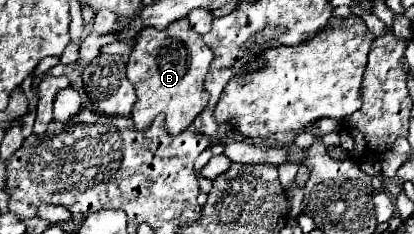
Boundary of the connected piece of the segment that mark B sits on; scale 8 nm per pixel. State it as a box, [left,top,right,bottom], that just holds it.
[128,18,212,136]

